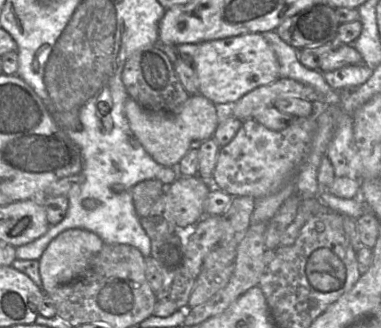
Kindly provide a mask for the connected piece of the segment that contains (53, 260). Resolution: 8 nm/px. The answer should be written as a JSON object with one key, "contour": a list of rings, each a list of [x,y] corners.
{"contour":[[[68,229],[61,232],[50,242],[38,260],[43,292],[49,294],[56,287],[82,277],[103,245],[103,241],[96,234],[88,230]]]}

